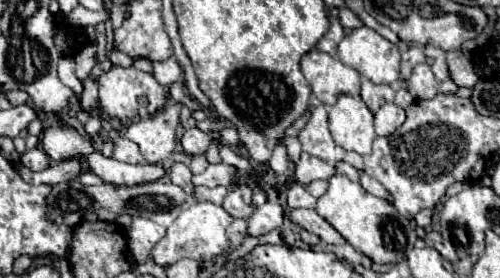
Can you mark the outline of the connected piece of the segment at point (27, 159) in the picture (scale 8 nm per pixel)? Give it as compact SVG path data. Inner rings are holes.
M31 148L21 156L21 164L27 166L29 170L37 172L37 170L45 170L49 166L49 156L45 154L45 150L41 148Z

